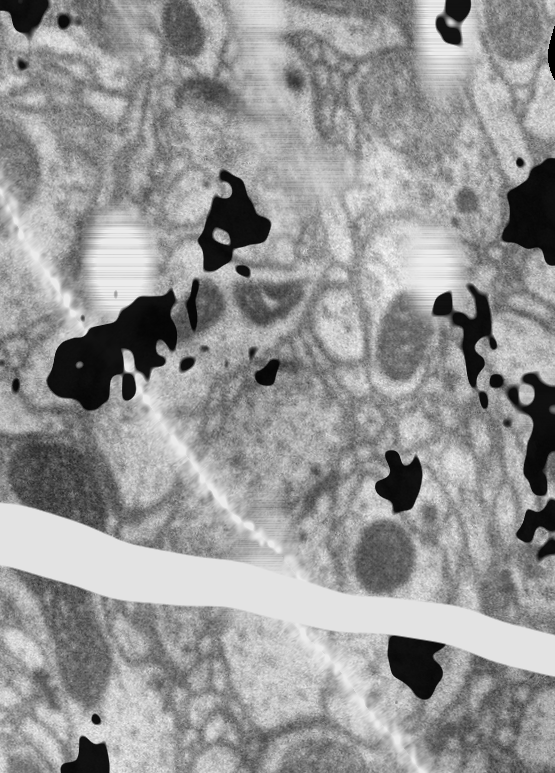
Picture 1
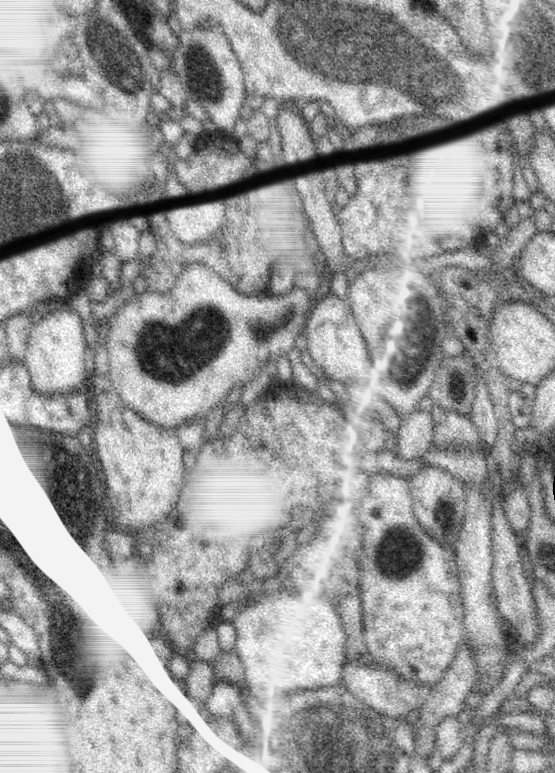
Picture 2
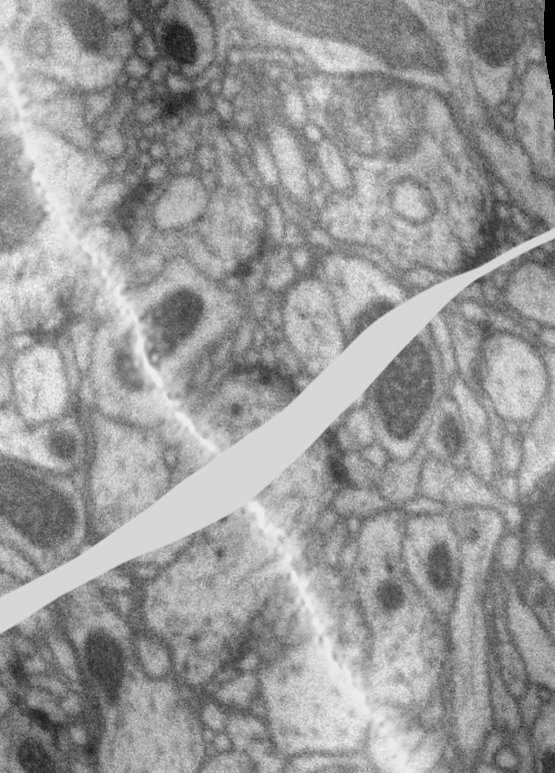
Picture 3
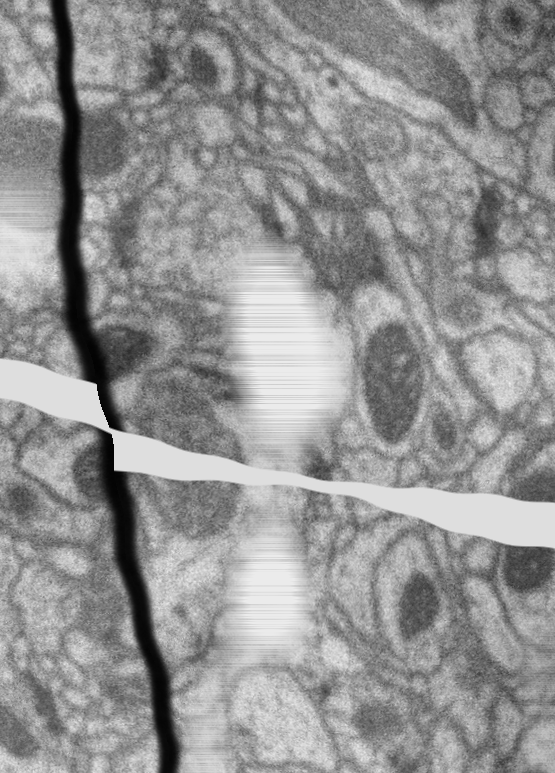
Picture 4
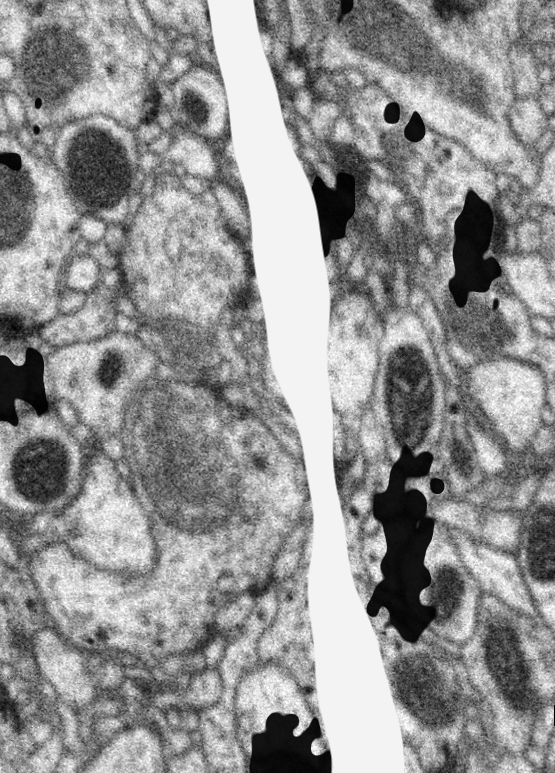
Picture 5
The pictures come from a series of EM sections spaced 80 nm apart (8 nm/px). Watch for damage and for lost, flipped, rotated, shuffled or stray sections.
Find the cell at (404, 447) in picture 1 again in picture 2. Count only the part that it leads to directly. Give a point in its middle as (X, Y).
(415, 436)

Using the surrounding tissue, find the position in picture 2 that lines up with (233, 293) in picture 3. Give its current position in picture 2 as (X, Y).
(255, 315)

